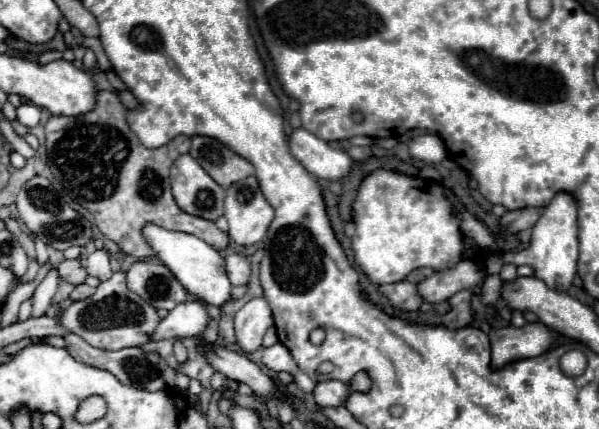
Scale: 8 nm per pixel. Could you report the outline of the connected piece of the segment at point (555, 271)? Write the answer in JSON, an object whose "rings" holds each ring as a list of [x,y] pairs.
{"rings":[[[559,192],[545,206],[541,218],[533,226],[531,244],[527,250],[505,254],[507,264],[529,264],[535,268],[535,276],[541,278],[549,288],[567,290],[573,284],[577,272],[577,202],[569,192]]]}

